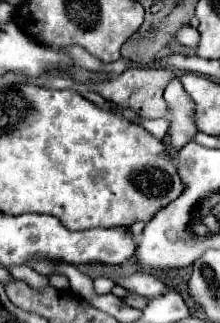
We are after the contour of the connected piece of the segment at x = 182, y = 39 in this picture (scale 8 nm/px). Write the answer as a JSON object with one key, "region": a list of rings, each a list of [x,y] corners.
{"region":[[[190,24],[182,26],[182,28],[176,32],[176,40],[178,40],[180,44],[184,44],[184,46],[190,46],[190,48],[196,48],[198,38],[200,38],[198,30],[196,30],[194,26],[190,26]]]}

